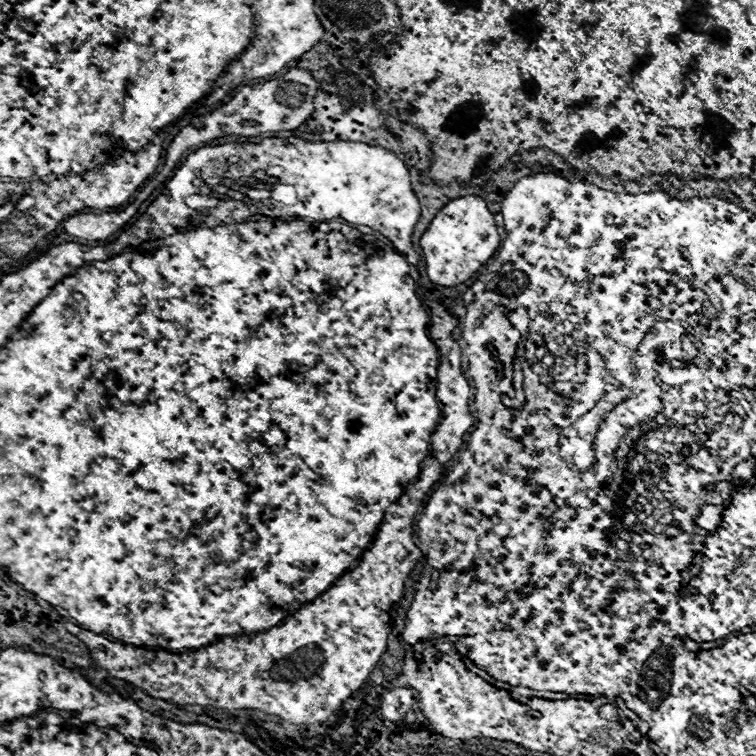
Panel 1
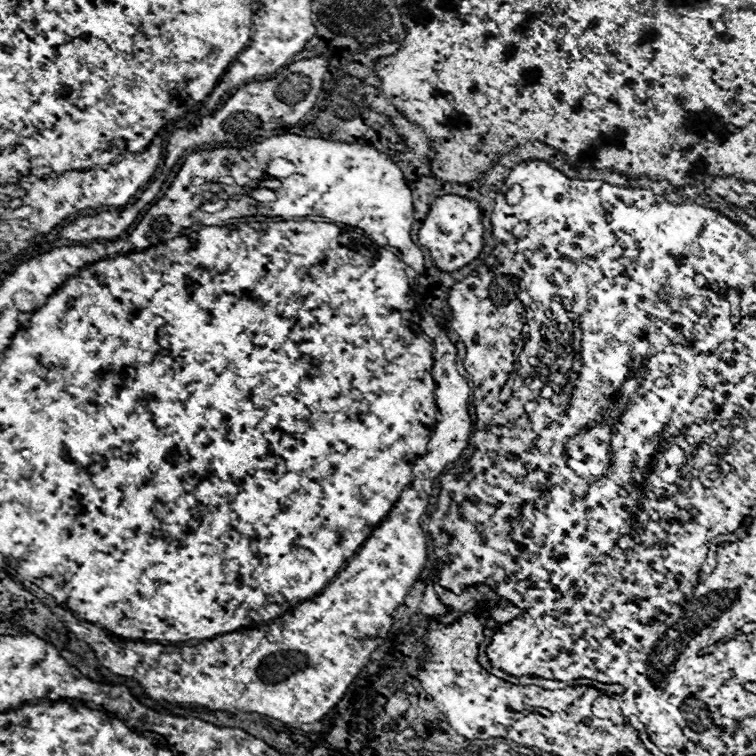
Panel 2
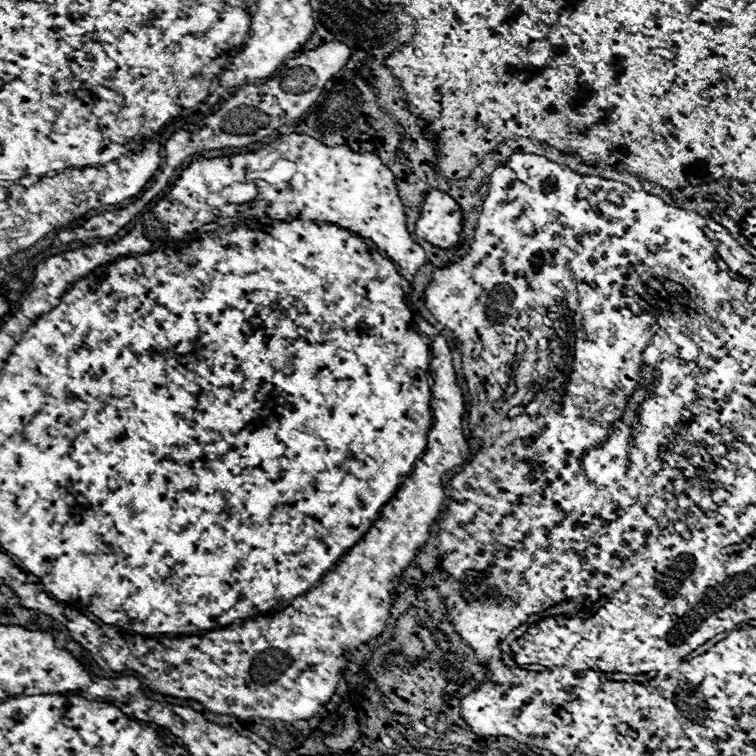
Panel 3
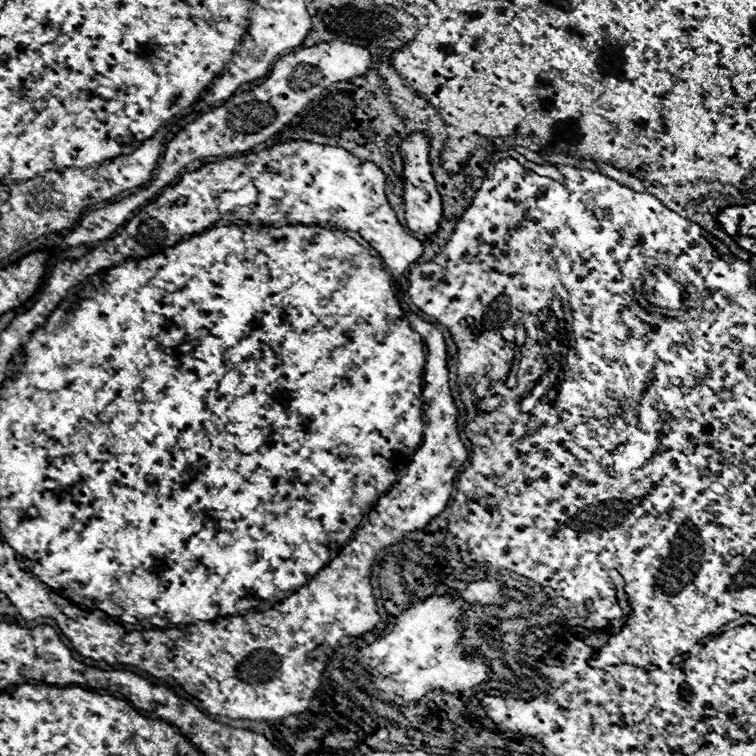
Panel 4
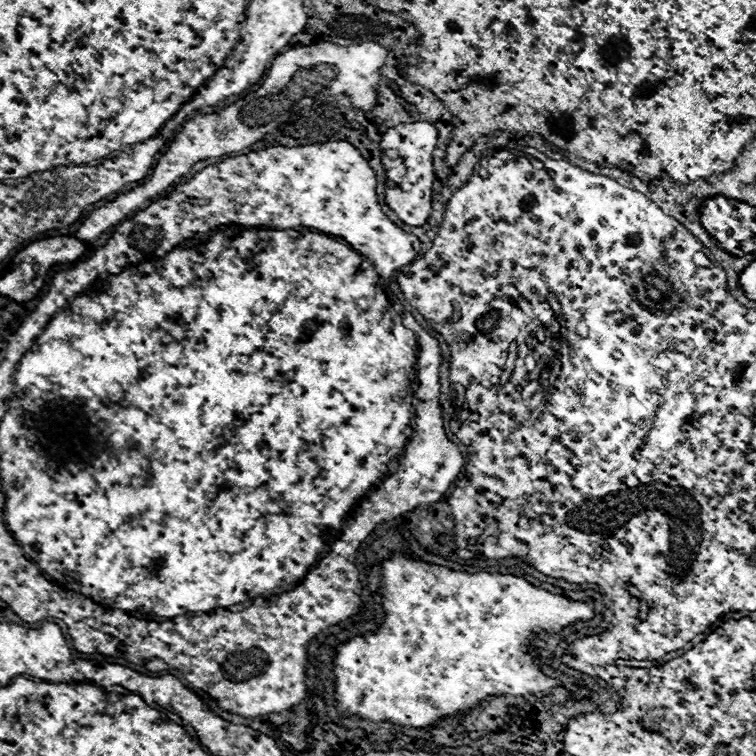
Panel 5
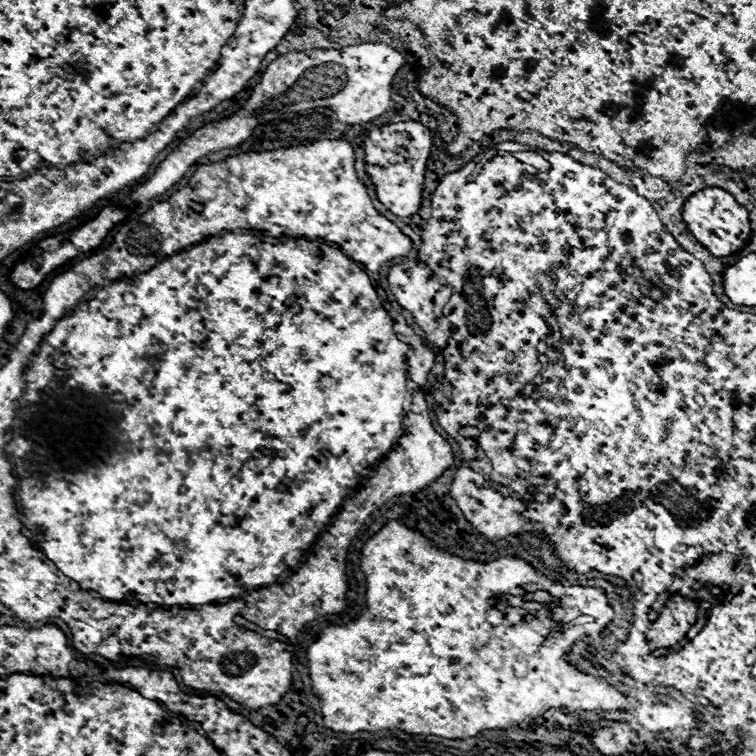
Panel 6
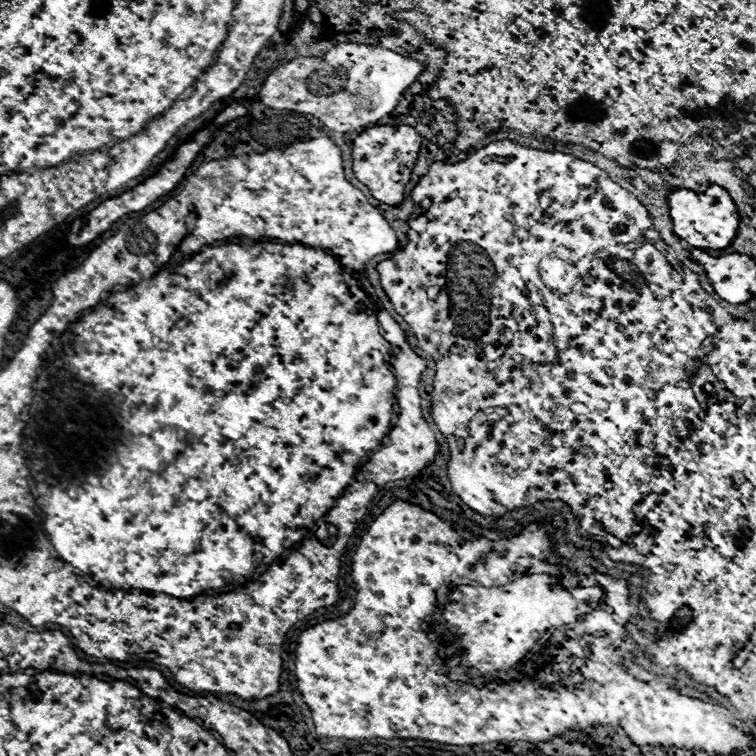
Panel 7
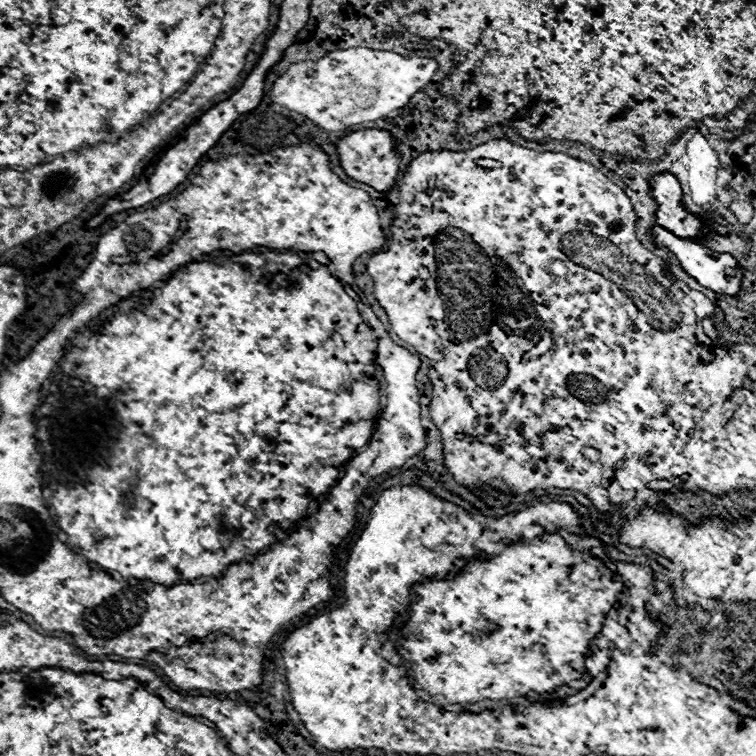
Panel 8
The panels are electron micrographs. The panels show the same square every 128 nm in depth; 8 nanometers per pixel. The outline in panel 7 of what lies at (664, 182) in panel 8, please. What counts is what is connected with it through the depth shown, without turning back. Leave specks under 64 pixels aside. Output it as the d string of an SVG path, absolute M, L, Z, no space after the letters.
M710 186L704 194L696 194L692 190L680 188L680 190L670 190L668 194L668 206L670 206L670 220L676 236L686 240L690 246L696 248L714 248L722 250L726 248L738 230L740 216L736 212L736 206L728 192L720 186Z

